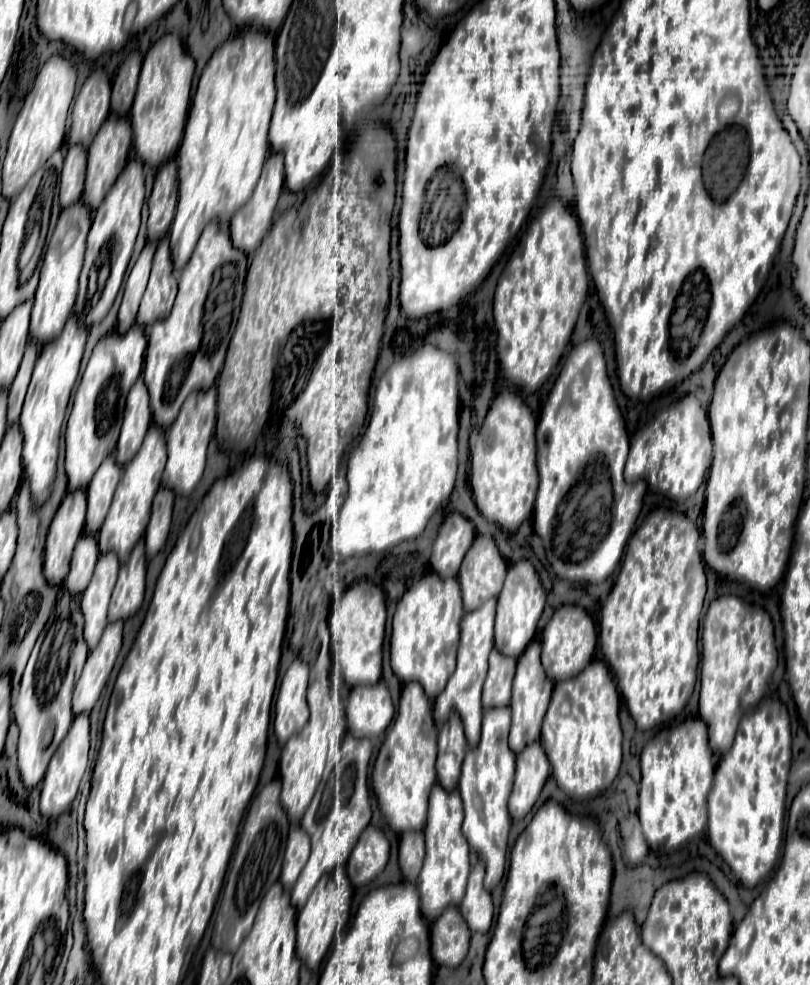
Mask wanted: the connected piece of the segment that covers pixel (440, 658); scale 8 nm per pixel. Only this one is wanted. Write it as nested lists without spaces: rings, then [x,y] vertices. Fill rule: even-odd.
[[[429,574],[413,584],[397,602],[391,632],[391,668],[401,682],[419,682],[431,702],[443,692],[453,672],[461,618],[463,602],[455,578],[439,580],[437,574]]]

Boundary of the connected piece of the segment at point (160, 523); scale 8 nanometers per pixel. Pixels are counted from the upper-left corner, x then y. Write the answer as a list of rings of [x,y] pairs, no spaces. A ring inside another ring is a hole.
[[[165,488],[157,490],[157,496],[155,496],[153,508],[151,508],[151,520],[149,520],[149,526],[145,532],[147,558],[153,558],[165,546],[165,540],[167,540],[169,530],[171,530],[173,500],[175,500],[173,492],[169,492]]]

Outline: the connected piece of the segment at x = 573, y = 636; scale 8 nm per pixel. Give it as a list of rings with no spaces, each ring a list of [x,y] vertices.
[[[561,606],[559,610],[555,610],[553,618],[549,620],[549,624],[543,632],[543,638],[541,638],[541,646],[543,646],[543,668],[549,676],[549,680],[553,684],[557,684],[561,680],[569,680],[569,678],[577,676],[579,672],[583,672],[585,666],[593,660],[595,646],[597,646],[595,624],[583,608]]]

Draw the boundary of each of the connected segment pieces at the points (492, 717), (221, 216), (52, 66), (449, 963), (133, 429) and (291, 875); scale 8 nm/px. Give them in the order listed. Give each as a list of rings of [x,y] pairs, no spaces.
[[[485,708],[483,712],[483,732],[477,748],[469,748],[463,762],[463,772],[459,780],[459,794],[465,808],[463,832],[469,846],[475,850],[477,858],[485,862],[485,888],[489,892],[501,882],[507,864],[507,842],[511,816],[507,810],[507,800],[513,790],[515,776],[515,754],[507,744],[511,728],[511,708]]]
[[[249,30],[221,44],[199,78],[185,136],[177,152],[179,202],[169,232],[175,272],[181,272],[189,262],[209,220],[217,218],[221,226],[229,224],[233,212],[249,200],[257,186],[257,176],[261,176],[261,168],[269,156],[267,134],[275,104],[273,64],[273,38],[255,30],[253,44],[253,30]]]
[[[61,56],[49,58],[41,68],[33,88],[29,90],[23,102],[23,108],[17,116],[17,122],[9,138],[9,150],[3,166],[3,196],[7,200],[17,198],[21,188],[25,188],[25,184],[31,180],[37,168],[41,168],[41,164],[45,164],[49,156],[61,148],[65,138],[69,108],[75,96],[75,82],[77,82],[75,66]]]
[[[449,906],[431,928],[431,954],[439,966],[457,968],[469,952],[471,930],[461,912]]]
[[[141,376],[131,388],[127,398],[123,428],[121,428],[121,436],[115,452],[117,464],[127,464],[129,460],[133,460],[133,456],[139,452],[143,444],[149,424],[151,424],[151,402],[149,402],[149,390]]]
[[[289,836],[283,872],[281,872],[281,884],[285,890],[291,890],[293,884],[297,882],[297,876],[301,874],[305,860],[309,860],[309,852],[311,852],[309,836]]]

